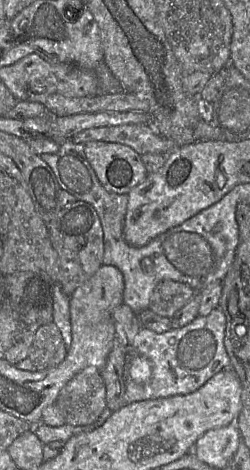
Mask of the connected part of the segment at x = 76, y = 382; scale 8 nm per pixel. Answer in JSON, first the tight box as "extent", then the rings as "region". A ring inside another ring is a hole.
{"extent":[55,367,107,425],"region":[[[87,367],[76,374],[60,390],[55,404],[68,425],[96,422],[107,408],[106,386],[100,371]]]}

